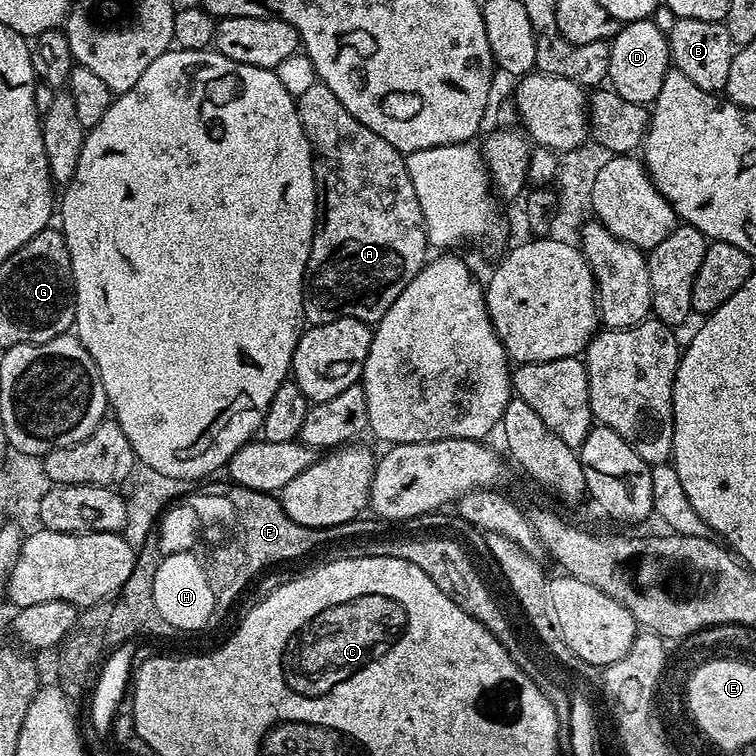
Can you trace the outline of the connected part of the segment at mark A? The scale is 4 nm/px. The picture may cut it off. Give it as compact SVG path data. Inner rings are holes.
M318 82L295 97L295 102L302 130L312 147L318 201L318 223L304 277L304 319L313 325L334 322L338 318L358 318L364 324L375 326L430 256L422 206L418 206L414 182L410 182L405 153L390 146L386 138L378 138L374 130L362 126L362 122L338 102L330 86Z

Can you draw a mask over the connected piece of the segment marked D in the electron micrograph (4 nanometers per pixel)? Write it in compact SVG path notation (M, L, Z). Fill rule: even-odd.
M655 19L639 20L623 25L610 41L610 70L607 83L626 102L651 105L658 98L670 70L668 38L665 29L659 28Z

